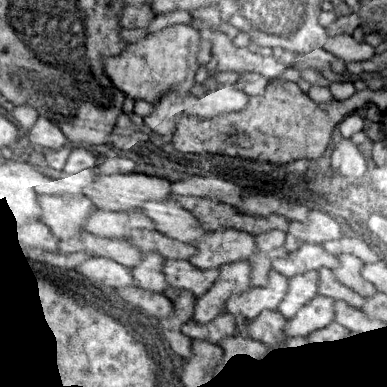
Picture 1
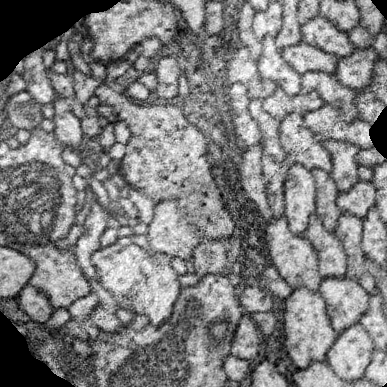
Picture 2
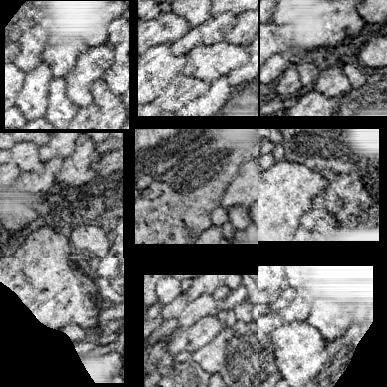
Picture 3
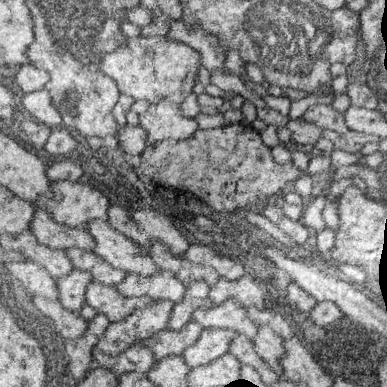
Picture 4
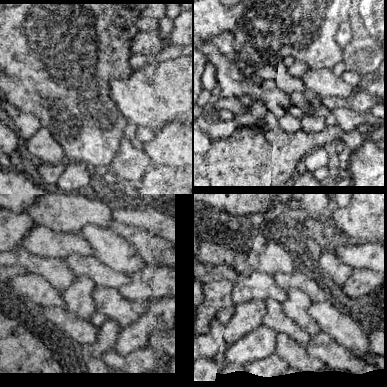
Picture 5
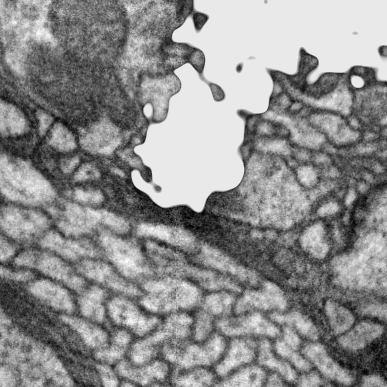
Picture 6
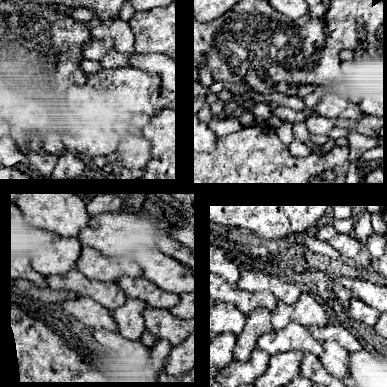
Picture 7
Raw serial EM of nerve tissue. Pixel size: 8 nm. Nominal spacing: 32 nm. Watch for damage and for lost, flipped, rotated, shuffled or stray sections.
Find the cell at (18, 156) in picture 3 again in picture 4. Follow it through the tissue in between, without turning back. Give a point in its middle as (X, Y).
(269, 347)

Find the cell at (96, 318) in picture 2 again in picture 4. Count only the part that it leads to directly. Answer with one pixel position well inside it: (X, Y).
(140, 16)

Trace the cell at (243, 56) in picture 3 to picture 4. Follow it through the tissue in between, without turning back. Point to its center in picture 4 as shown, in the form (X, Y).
(119, 252)

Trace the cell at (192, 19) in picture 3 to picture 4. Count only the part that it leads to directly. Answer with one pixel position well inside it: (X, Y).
(72, 290)

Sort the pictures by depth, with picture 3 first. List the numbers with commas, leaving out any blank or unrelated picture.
3, 6, 1, 5, 2, 7, 4

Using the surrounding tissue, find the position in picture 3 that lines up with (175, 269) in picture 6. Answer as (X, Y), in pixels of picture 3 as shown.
(168, 95)

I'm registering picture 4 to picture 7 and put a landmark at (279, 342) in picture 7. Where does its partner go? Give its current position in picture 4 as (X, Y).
(212, 316)

